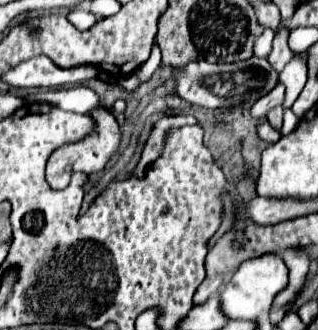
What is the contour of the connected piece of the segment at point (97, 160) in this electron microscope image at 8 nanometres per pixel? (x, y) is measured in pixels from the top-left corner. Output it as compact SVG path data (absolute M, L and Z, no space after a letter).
M97 109L95 113L89 113L95 121L95 129L91 131L89 137L79 139L79 143L71 143L71 145L61 145L57 149L55 155L49 157L47 167L45 167L45 177L47 183L51 183L53 189L65 189L67 183L67 173L65 167L71 165L73 171L83 171L83 173L93 173L93 171L101 171L105 167L105 163L109 161L109 157L115 153L115 117L105 111L105 109Z

